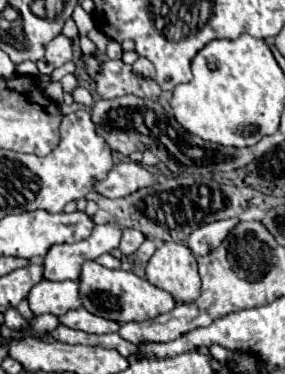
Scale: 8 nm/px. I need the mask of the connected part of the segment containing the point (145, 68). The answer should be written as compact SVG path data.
M139 57L139 59L133 63L133 67L135 67L135 73L147 75L147 77L155 77L155 67L153 67L153 63L151 63L149 59L145 59L145 57Z

